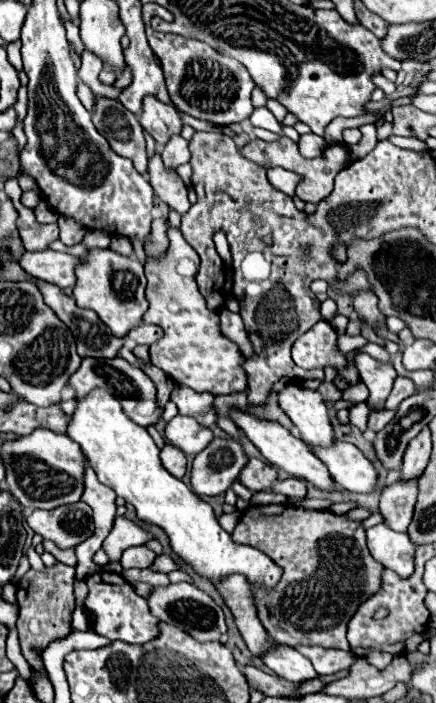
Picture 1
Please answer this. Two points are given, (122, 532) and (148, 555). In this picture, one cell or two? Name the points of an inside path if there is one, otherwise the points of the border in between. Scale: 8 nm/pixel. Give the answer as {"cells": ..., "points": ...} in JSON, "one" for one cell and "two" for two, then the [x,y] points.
{"cells":"two","points":[[124,569],[122,567],[122,564],[120,563],[122,553],[127,548],[146,545]]}

